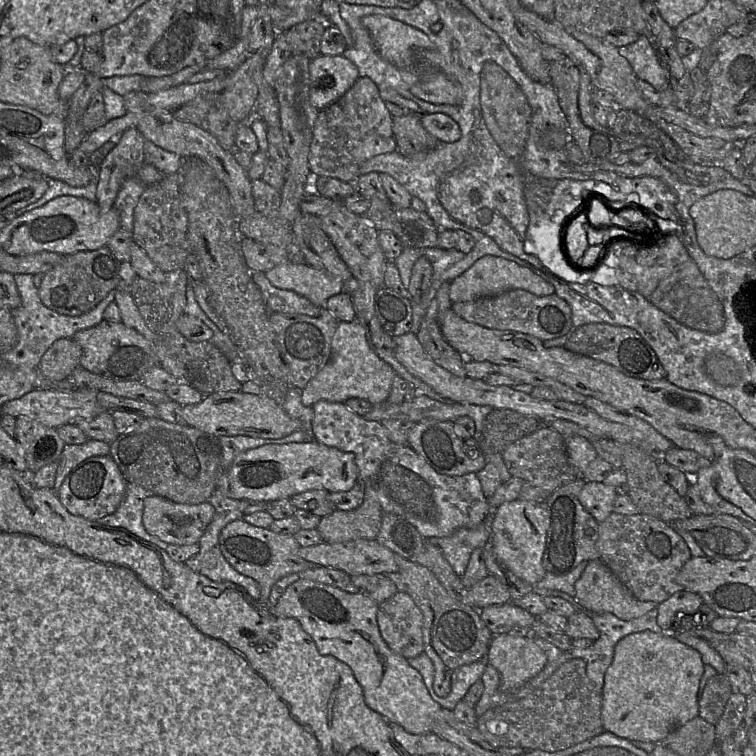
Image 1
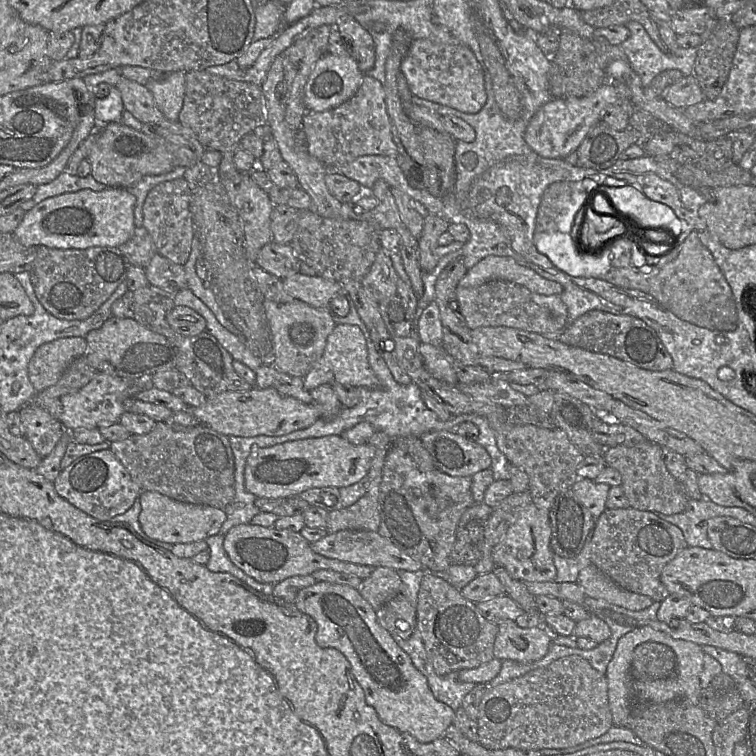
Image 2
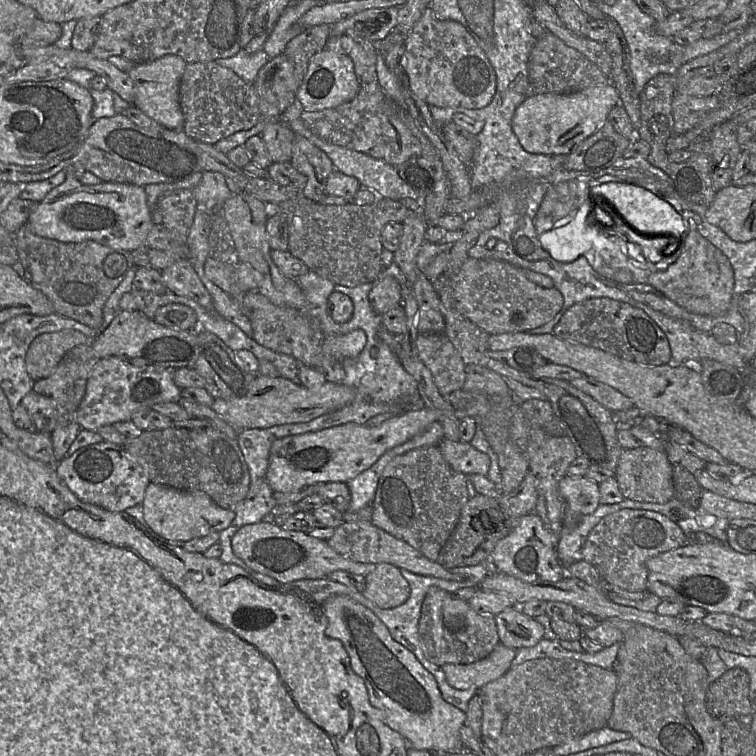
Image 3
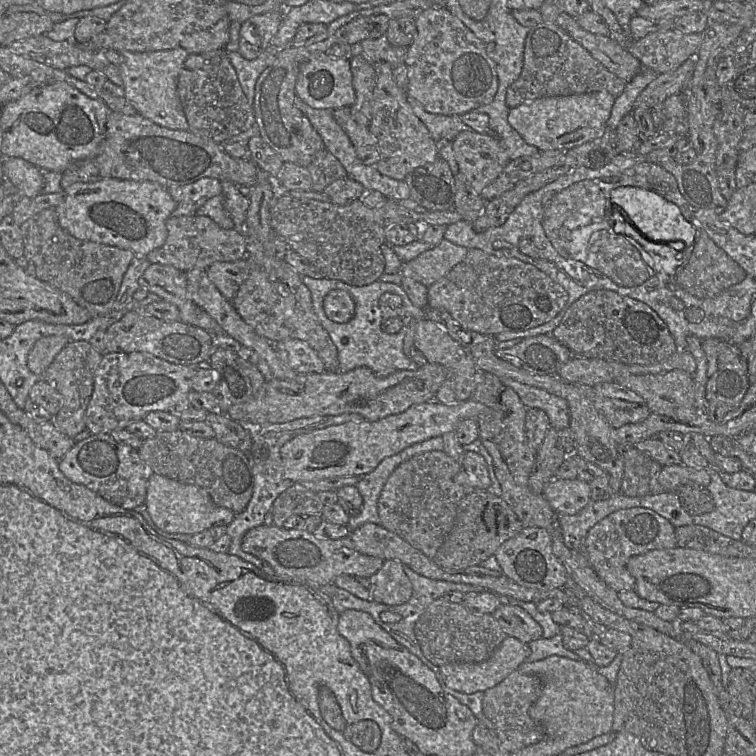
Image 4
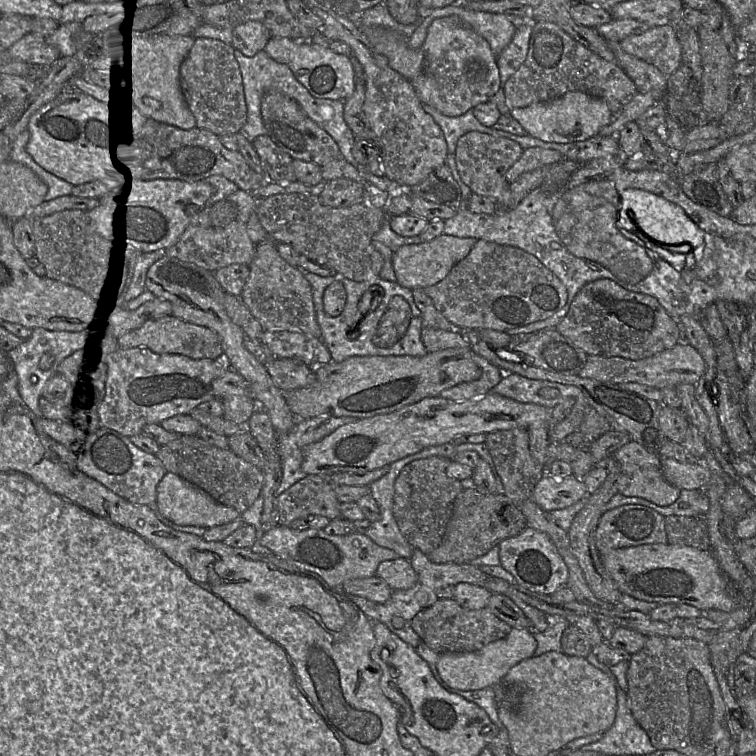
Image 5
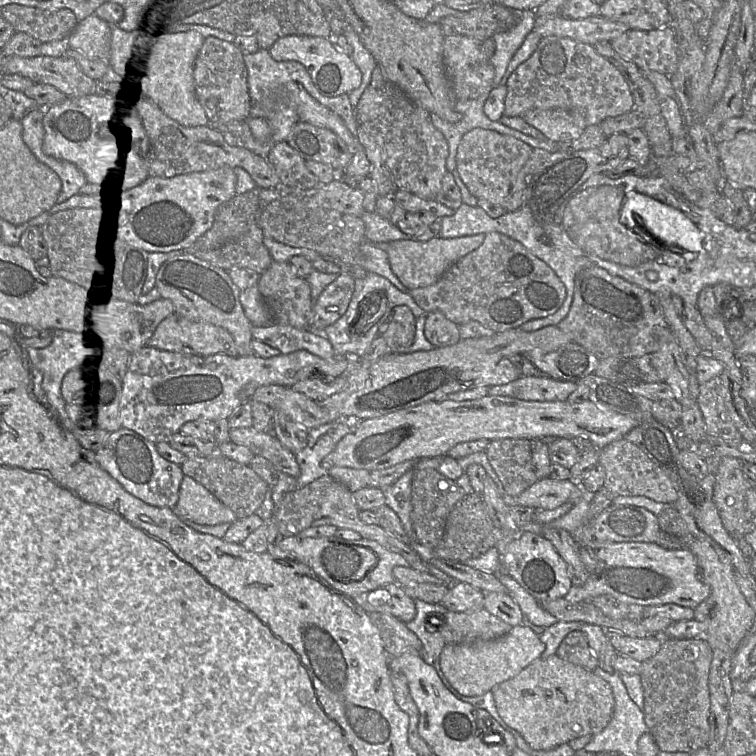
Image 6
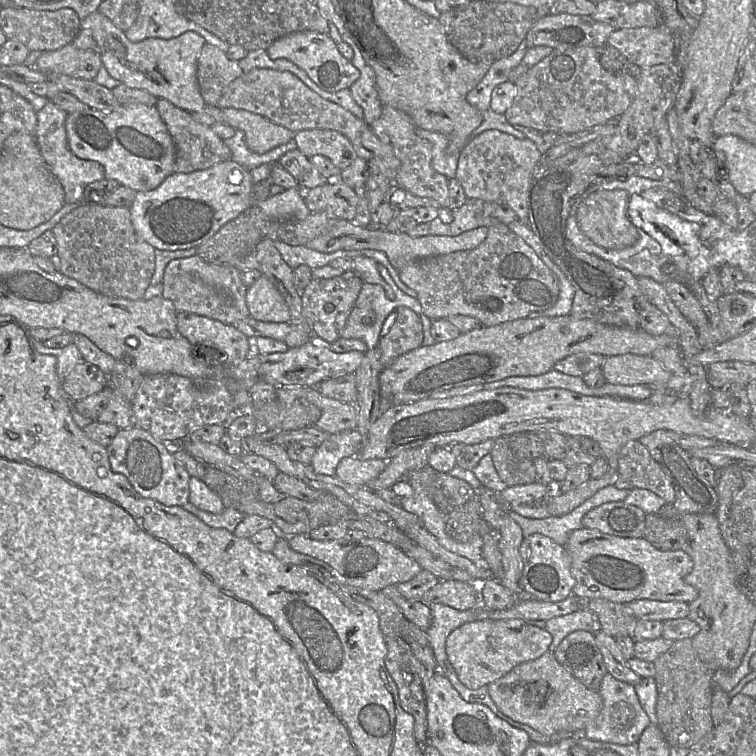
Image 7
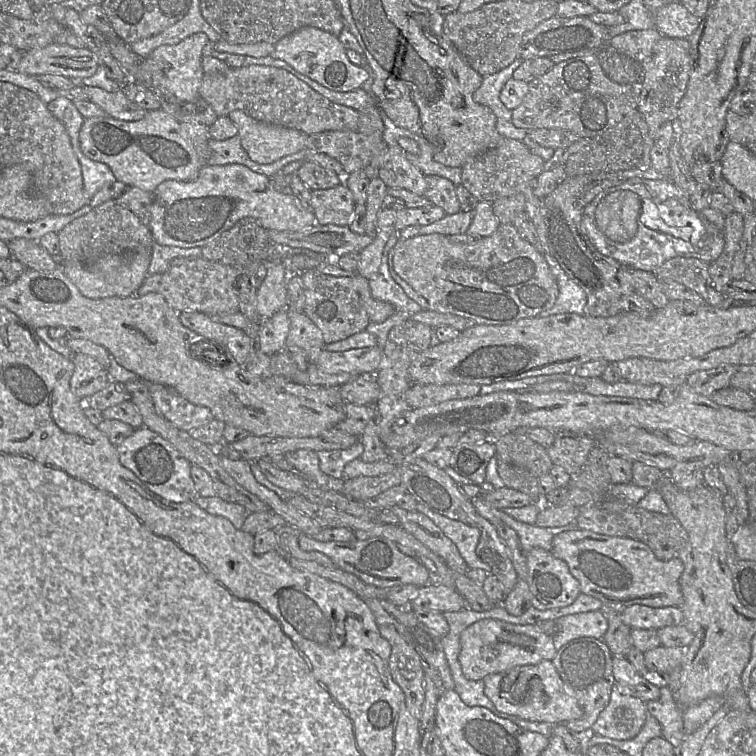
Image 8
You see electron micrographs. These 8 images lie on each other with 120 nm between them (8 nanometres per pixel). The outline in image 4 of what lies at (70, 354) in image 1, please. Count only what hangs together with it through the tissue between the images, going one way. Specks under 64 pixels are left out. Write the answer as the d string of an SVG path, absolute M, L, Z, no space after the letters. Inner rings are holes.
M45 336L38 339L28 354L29 370L37 376L42 375L69 342L66 336Z

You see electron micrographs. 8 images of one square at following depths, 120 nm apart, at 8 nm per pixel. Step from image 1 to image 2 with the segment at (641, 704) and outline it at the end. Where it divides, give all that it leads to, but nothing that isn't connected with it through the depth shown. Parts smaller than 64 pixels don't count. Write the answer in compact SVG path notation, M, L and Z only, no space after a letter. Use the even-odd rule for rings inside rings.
M636 626L624 634L617 643L612 659L608 663L606 678L608 683L608 703L611 710L613 725L627 727L628 716L633 703L662 703L674 699L686 699L693 705L698 705L702 693L700 676L704 664L702 646L683 639L676 639L668 633L655 630L650 626ZM645 642L657 642L669 646L676 655L674 673L663 679L653 681L634 680L631 674L631 664L635 648Z

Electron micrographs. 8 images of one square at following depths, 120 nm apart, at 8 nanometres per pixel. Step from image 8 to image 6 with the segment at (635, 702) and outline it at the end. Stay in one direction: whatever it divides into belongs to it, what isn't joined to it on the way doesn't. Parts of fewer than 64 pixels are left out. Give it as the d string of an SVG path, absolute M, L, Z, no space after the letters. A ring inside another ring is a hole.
M600 666L595 672L607 681L613 691L615 707L608 725L584 746L588 752L621 752L638 755L638 740L648 730L644 713L630 698L620 673L605 671Z

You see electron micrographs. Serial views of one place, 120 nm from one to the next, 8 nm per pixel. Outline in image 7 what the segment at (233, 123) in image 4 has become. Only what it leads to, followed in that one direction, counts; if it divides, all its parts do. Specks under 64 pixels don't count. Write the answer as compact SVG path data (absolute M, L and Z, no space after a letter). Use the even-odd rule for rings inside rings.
M203 45L197 60L197 81L206 104L218 106L225 88L243 73L239 62L229 59L224 51Z

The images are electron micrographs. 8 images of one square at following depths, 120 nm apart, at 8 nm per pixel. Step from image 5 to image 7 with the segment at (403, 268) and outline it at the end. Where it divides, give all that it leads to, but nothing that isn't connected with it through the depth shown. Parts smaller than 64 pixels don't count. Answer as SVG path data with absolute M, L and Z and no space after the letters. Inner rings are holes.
M338 219L328 229L309 241L305 246L324 253L331 253L337 250L379 250L387 255L393 267L397 270L401 270L407 264L417 260L456 251L474 249L487 237L487 233L488 227L480 226L457 236L426 235L411 237L407 233L399 232L398 230L387 230L383 227L364 227L355 221Z

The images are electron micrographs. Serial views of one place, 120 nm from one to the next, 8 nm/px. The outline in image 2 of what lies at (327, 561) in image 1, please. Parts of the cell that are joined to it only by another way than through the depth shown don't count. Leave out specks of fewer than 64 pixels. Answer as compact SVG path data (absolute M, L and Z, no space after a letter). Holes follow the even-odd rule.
M341 530L335 533L328 533L320 540L310 543L310 547L314 552L327 558L359 565L387 567L396 571L404 570L410 572L416 572L424 569L420 562L412 559L388 539L373 531Z

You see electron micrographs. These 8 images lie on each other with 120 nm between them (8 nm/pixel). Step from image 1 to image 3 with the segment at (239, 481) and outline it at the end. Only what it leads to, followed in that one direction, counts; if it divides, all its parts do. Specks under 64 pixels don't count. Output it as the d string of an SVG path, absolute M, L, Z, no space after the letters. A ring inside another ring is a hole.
M411 408L375 427L349 422L319 431L285 436L271 445L266 480L274 492L292 492L326 482L347 483L369 469L385 452L439 421L439 417L440 412L431 408Z

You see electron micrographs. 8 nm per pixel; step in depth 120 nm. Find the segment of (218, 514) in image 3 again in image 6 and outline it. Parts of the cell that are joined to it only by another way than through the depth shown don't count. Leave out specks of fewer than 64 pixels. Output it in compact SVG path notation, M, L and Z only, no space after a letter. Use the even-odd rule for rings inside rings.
M184 475L176 507L181 515L201 525L234 523L236 514L202 484Z

